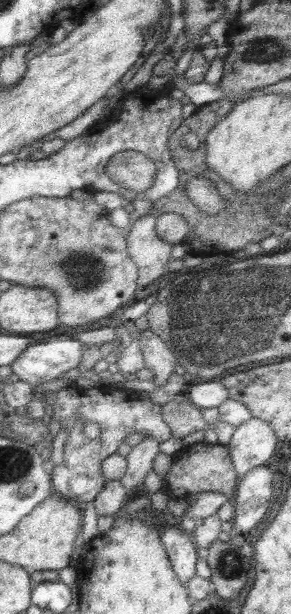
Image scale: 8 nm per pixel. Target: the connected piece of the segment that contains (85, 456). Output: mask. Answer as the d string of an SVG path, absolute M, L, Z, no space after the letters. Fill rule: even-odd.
M66 382L64 387L56 391L45 390L42 393L45 404L49 404L53 410L51 415L51 422L58 421L61 426L60 430L67 431L67 441L64 442L63 462L58 467L52 469L51 481L55 494L69 499L77 505L84 502L91 501L102 488L105 483L103 476L101 476L101 461L109 455L113 455L117 451L117 447L121 445L125 437L130 433L142 433L143 436L153 438L155 442L164 442L172 437L169 427L162 421L160 406L155 405L150 400L141 401L139 399L139 392L132 390L115 390L98 389L97 385L88 389L80 388L71 382ZM91 421L96 423L99 427L99 438L95 440L87 440L83 436L83 423Z

